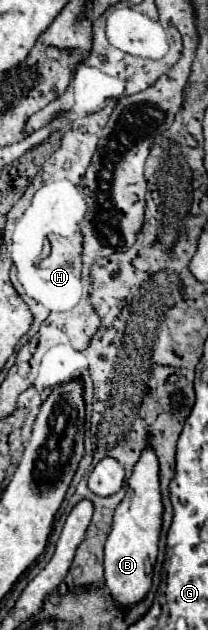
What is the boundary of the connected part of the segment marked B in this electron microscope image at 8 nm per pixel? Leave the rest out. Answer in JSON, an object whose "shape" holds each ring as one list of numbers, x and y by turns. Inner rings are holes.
{"shape":[[146,436,146,446,140,452,140,458,128,480,128,490,124,500,114,512,112,530,104,548,104,584,122,606,132,606,140,602,152,584,152,570,158,554,158,540,162,530,162,494,160,494,160,464,158,456,150,444,152,436]]}

